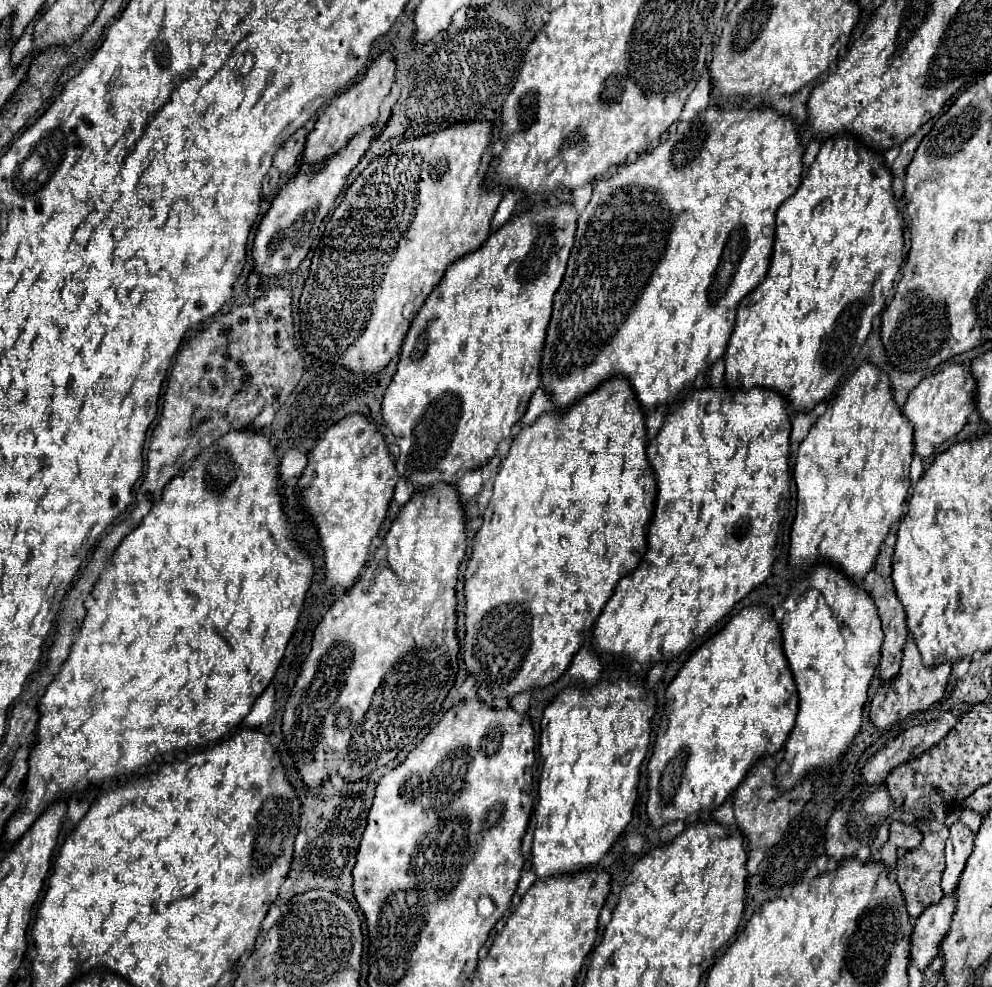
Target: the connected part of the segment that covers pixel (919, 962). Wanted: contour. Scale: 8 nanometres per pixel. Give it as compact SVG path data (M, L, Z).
M954 895L942 897L940 903L930 905L916 919L912 941L910 941L910 961L920 971L924 971L938 955L938 945L950 929L952 913L954 913Z

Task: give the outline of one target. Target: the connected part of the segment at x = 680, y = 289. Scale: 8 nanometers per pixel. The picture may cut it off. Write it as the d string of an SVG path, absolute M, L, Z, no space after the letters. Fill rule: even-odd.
M706 109L698 113L692 121L680 121L676 129L668 133L668 137L650 153L642 155L630 165L622 165L608 181L596 181L594 193L582 215L578 217L578 229L574 237L574 247L568 259L568 267L564 273L564 281L554 297L552 319L548 323L546 341L540 359L540 385L550 395L556 413L566 413L576 401L584 395L598 389L602 383L610 381L616 375L622 375L636 393L636 399L644 413L654 411L658 407L666 407L672 399L680 397L682 391L692 385L698 375L706 375L706 371L726 353L726 343L730 339L736 307L744 295L760 285L766 277L772 245L774 245L774 215L776 209L792 197L802 179L802 145L798 133L790 121L790 117L780 117L772 109Z

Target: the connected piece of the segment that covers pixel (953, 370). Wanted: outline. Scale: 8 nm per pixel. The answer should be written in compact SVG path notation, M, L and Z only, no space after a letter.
M950 365L930 377L924 377L920 385L910 391L910 397L904 403L902 413L914 425L914 453L922 461L928 459L950 435L958 435L962 431L968 415L974 411L974 387L976 383L970 371L966 371L962 365Z

